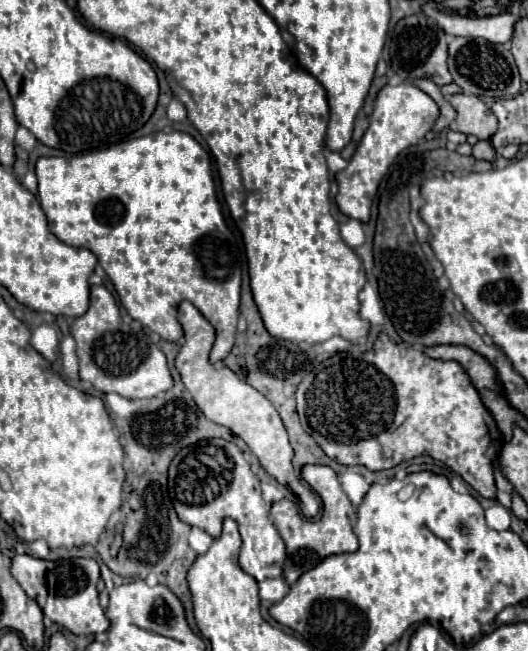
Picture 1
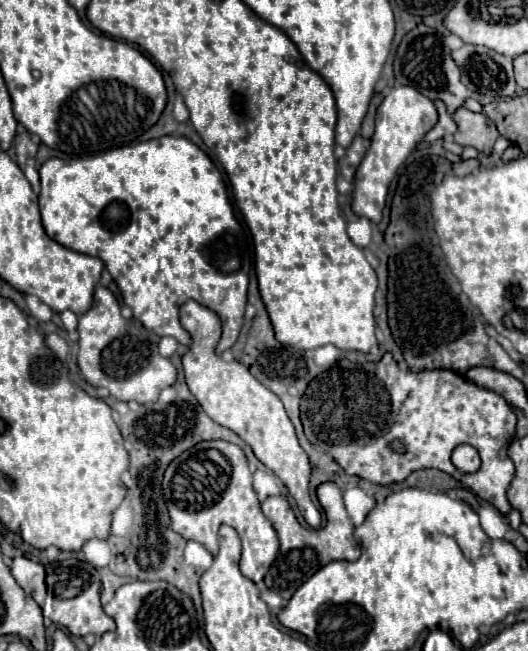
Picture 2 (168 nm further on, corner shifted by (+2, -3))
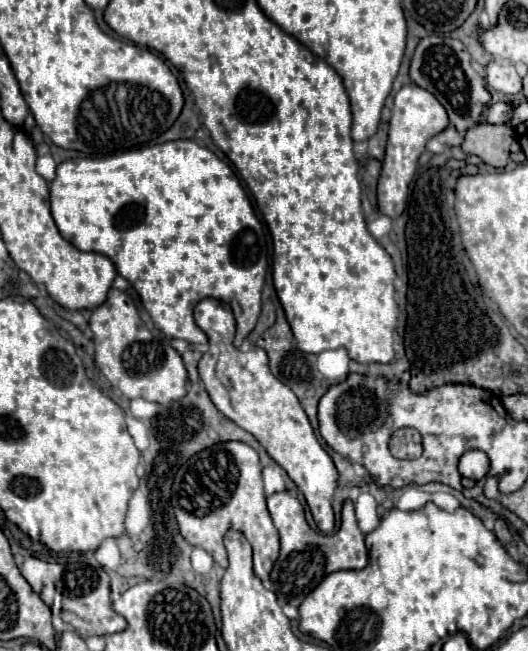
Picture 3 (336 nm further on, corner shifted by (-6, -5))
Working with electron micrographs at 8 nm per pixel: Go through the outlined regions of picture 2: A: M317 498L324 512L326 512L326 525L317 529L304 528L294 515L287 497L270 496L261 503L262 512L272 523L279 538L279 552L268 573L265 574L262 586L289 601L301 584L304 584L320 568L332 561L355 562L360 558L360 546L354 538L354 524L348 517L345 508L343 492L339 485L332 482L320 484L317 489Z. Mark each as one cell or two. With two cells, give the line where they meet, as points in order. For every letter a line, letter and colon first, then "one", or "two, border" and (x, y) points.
A: one

